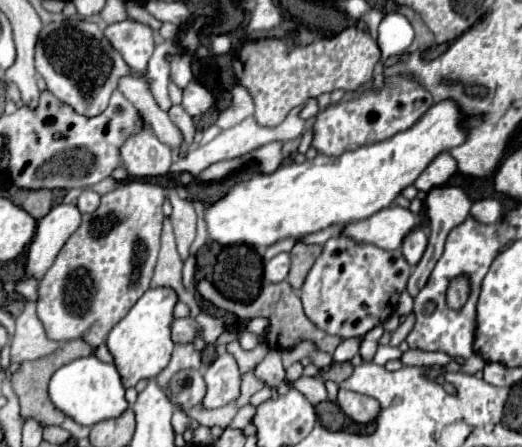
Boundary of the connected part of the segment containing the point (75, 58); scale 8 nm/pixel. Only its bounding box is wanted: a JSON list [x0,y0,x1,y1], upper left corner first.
[35,18,141,114]

